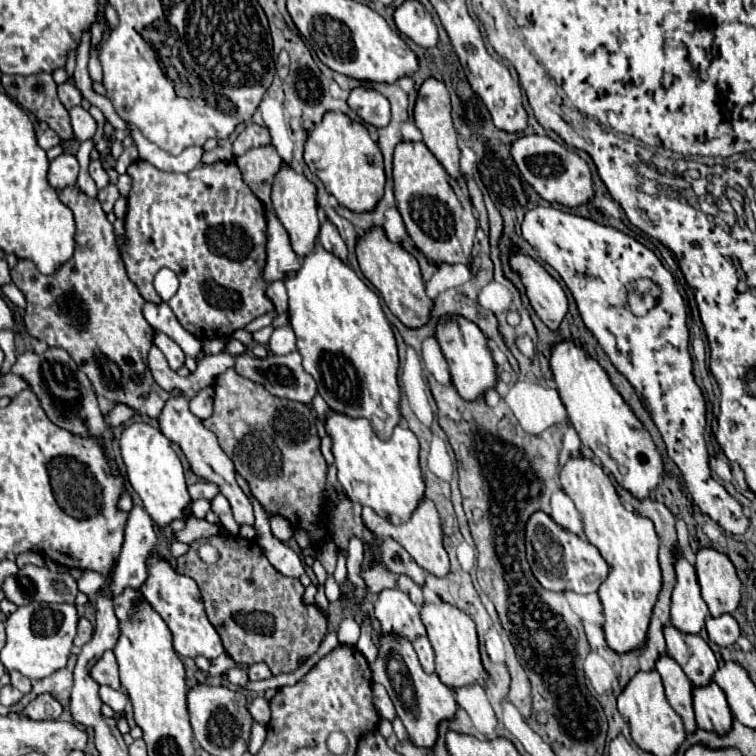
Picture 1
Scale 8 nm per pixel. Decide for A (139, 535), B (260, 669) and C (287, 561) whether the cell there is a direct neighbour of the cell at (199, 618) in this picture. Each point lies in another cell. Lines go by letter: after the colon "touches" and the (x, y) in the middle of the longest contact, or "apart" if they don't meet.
A: touches (148, 570)
B: apart
C: apart

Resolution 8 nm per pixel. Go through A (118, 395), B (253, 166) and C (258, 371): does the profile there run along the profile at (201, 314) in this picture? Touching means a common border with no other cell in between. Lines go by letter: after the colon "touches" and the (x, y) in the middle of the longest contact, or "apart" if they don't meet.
A: touches (127, 274)
B: touches (248, 186)
C: apart

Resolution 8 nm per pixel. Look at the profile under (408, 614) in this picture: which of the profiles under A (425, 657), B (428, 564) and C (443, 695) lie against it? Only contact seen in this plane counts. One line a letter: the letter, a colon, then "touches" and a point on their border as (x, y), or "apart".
A: touches (418, 636)
B: apart
C: touches (397, 635)

